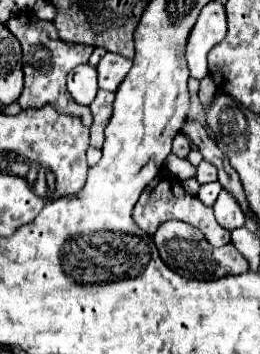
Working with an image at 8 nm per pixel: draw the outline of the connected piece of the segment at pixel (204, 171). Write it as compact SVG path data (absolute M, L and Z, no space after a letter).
M202 161L202 163L198 165L198 175L196 175L196 179L198 179L198 183L218 181L218 171L216 171L216 167L214 167L212 163Z

